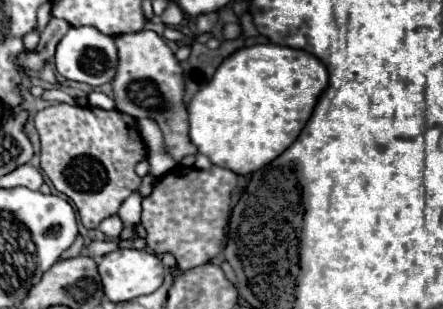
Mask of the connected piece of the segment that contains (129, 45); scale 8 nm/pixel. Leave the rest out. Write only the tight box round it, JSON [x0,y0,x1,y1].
[112,31,196,165]

